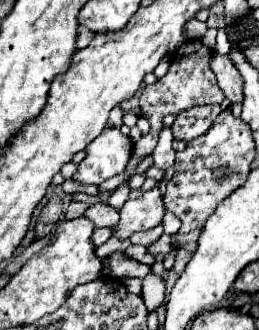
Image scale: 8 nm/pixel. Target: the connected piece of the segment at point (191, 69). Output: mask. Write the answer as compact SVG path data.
M197 46L197 52L191 54L175 54L169 72L159 78L153 86L145 86L141 92L141 114L149 120L151 130L147 136L143 136L137 144L135 144L135 154L131 158L131 162L127 164L127 176L133 176L131 172L135 170L135 166L139 164L139 160L147 154L151 154L151 150L157 144L157 136L161 132L161 120L167 114L181 114L193 106L205 106L205 104L221 104L225 94L221 92L221 88L217 86L215 74L211 70L211 50L207 46Z

